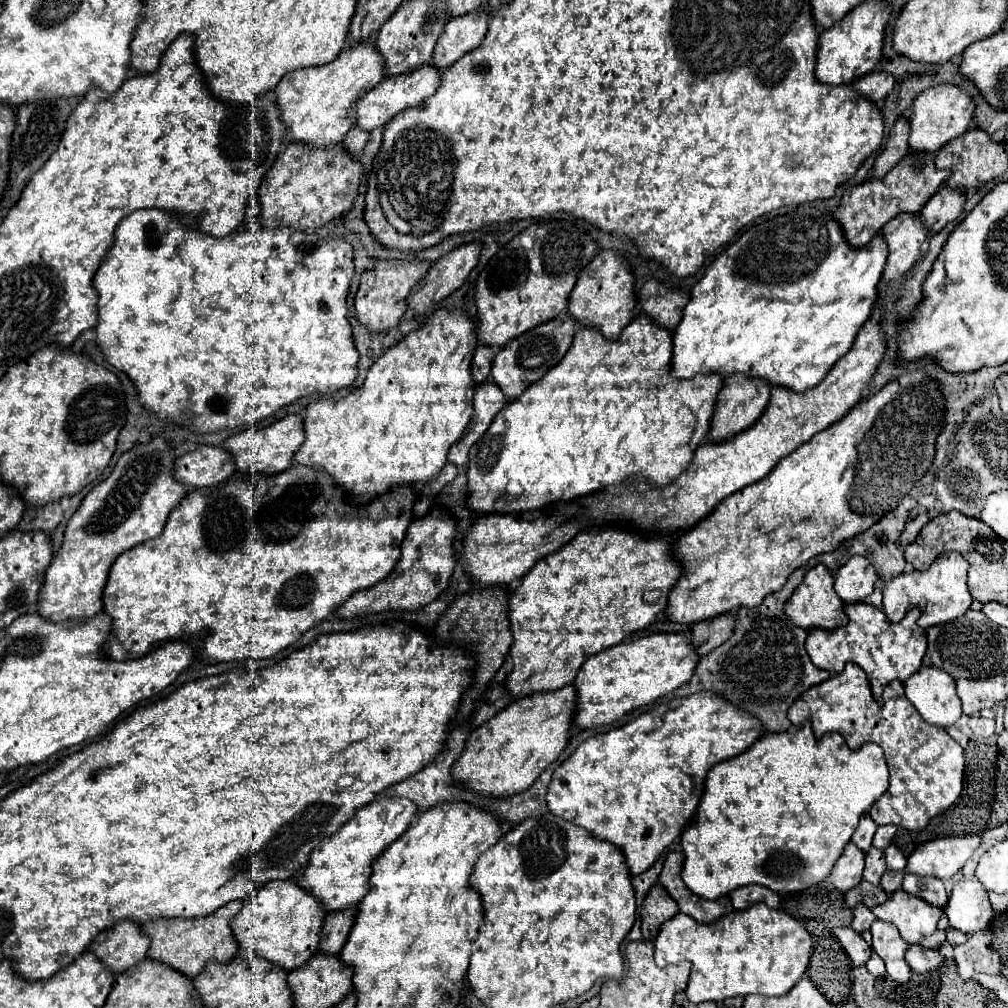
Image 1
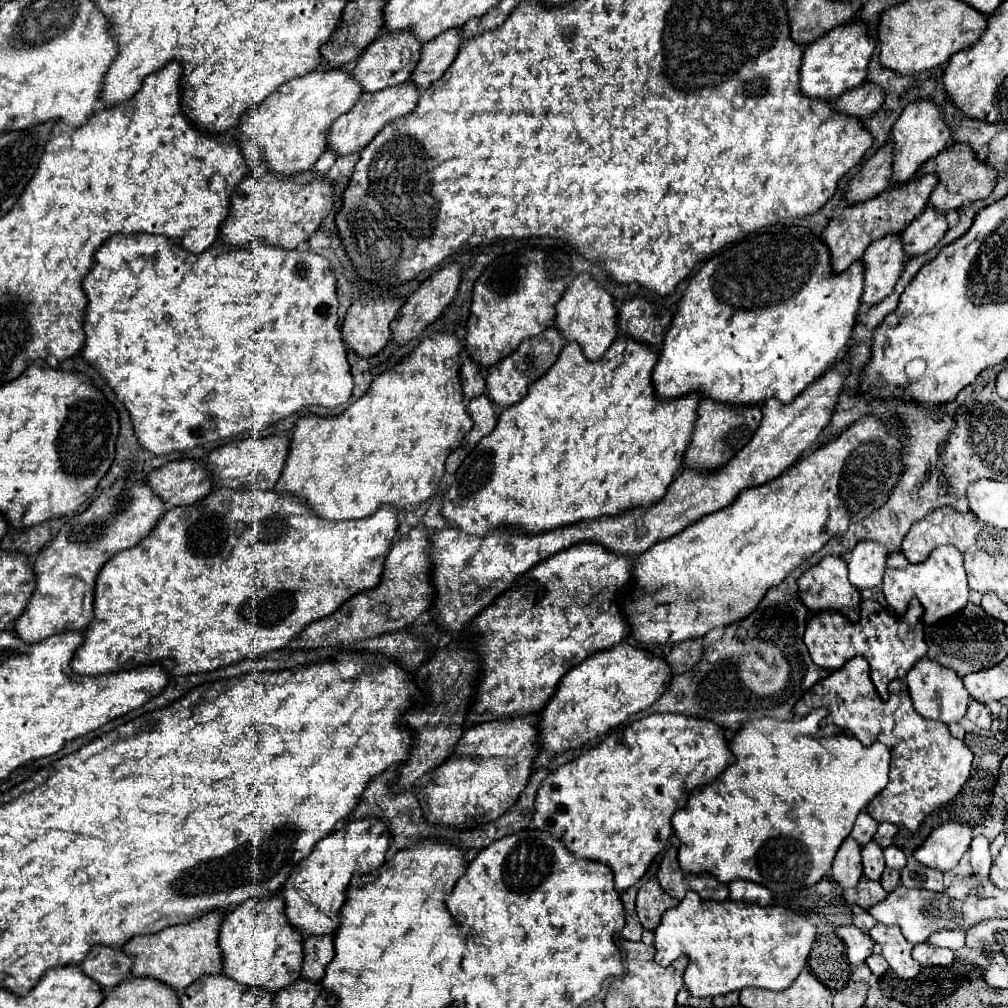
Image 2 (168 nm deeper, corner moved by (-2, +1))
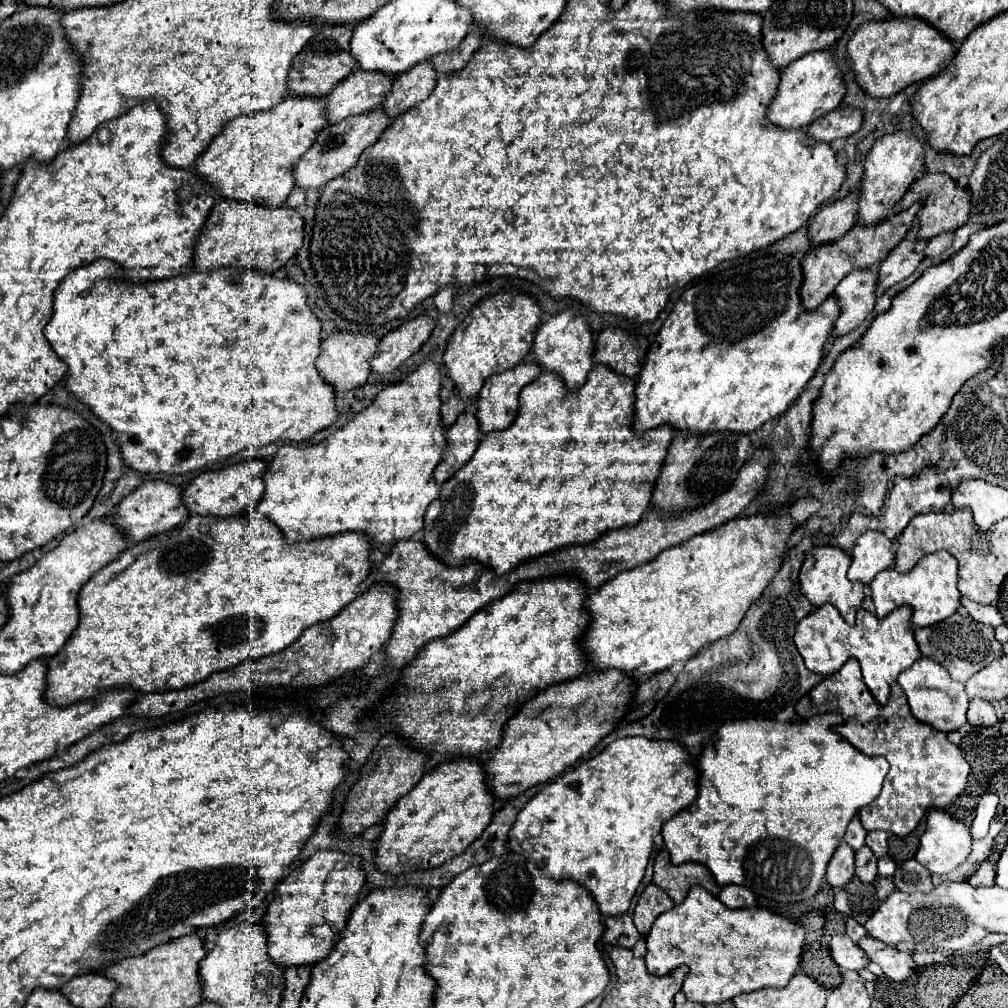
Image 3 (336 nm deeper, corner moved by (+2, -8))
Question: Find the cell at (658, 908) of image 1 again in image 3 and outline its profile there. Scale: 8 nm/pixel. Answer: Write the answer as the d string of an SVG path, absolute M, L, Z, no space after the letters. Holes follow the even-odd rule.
M650 883L650 885L642 891L642 895L640 895L638 903L636 903L636 909L634 909L634 925L636 925L638 933L646 937L646 933L648 933L650 927L652 927L652 923L654 923L664 911L668 911L668 909L672 909L672 907L674 907L672 899L670 899L658 885Z

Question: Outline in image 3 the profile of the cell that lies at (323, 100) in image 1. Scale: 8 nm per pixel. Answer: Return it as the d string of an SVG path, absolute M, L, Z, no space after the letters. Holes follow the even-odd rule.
M290 95L270 111L240 115L232 119L206 153L196 159L196 173L212 183L224 199L246 199L254 205L278 207L294 189L292 169L296 169L296 161L300 161L308 145L316 141L316 133L328 125L324 109L326 103L322 97Z

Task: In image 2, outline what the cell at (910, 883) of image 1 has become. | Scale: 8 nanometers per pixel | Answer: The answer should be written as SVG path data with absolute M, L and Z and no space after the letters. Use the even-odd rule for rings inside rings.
M914 856L908 858L908 864L904 866L902 884L908 888L926 888L926 890L942 890L942 872L936 868L928 868L920 864Z

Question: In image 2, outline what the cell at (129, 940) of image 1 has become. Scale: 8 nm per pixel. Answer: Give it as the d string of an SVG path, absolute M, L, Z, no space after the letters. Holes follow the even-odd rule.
M96 946L80 964L82 972L100 988L114 988L130 976L132 960L122 954L122 948Z

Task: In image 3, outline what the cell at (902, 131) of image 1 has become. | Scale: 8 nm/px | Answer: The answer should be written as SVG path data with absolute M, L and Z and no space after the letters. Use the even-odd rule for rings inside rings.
M856 189L854 193L848 193L844 199L838 199L822 207L816 213L810 225L810 239L814 247L828 241L836 241L848 229L854 227L858 219L858 199L860 199L860 189Z

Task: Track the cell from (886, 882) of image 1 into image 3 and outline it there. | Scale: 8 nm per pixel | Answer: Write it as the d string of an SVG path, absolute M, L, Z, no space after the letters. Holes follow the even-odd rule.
M878 875L878 877L876 877L874 887L876 887L876 891L878 891L878 897L880 897L880 899L886 899L886 897L896 889L896 887L894 887L892 877L882 877L882 875Z

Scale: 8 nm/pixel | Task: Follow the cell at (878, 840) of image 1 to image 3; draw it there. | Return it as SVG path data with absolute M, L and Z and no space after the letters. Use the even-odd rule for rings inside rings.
M870 831L866 837L866 845L874 851L876 857L884 857L888 849L888 833L886 831Z

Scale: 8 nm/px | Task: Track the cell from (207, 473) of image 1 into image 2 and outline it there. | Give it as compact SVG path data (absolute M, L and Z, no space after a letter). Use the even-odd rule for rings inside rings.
M176 460L152 470L148 474L148 486L170 506L190 506L210 492L212 482L200 462Z

